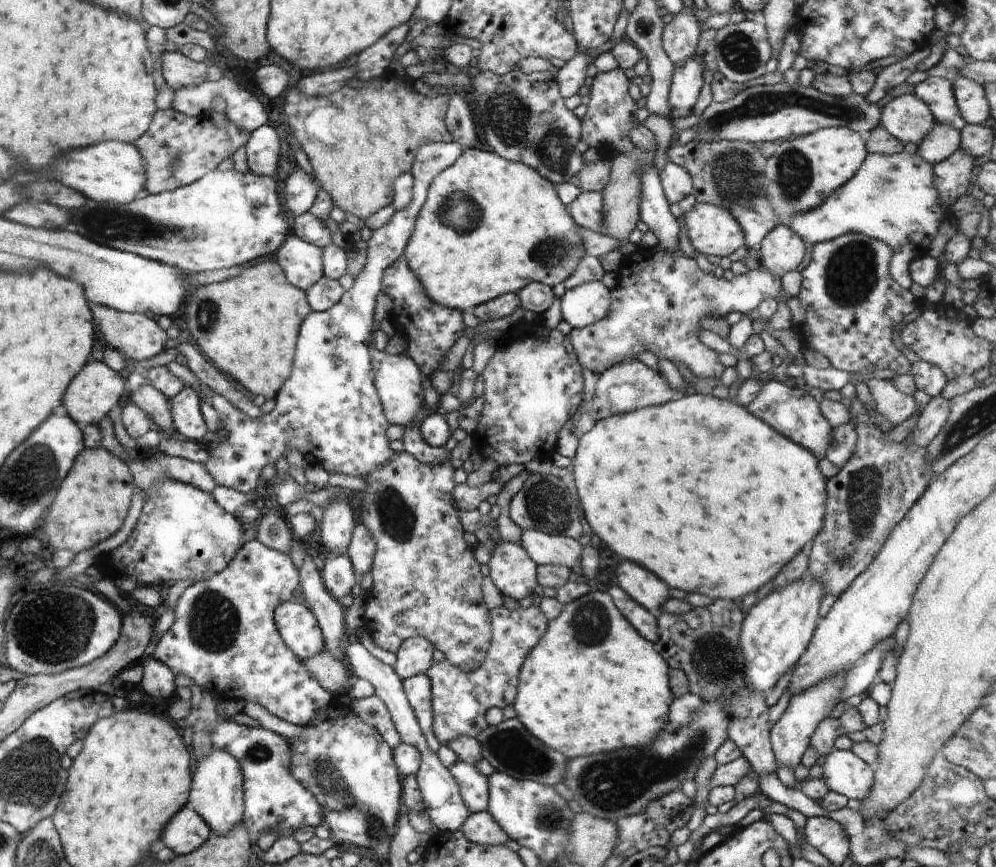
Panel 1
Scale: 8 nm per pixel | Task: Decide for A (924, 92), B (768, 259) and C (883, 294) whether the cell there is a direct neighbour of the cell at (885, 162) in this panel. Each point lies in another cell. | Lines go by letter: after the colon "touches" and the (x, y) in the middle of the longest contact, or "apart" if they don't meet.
A: apart
B: touches (796, 234)
C: touches (877, 239)

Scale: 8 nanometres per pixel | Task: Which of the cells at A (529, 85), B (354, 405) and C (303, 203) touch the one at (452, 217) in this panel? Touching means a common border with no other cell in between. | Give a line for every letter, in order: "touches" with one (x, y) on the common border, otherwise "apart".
A: touches (518, 162)
B: touches (425, 201)
C: apart

